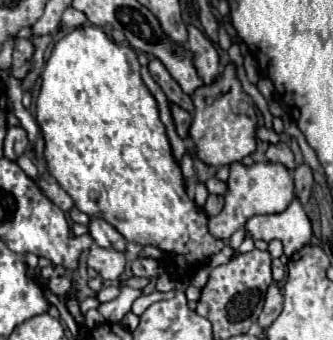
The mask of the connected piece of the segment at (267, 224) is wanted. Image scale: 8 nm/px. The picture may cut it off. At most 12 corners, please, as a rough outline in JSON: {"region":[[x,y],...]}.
{"region":[[298,199],[278,215],[254,215],[246,237],[284,245],[286,257],[312,239]]}

